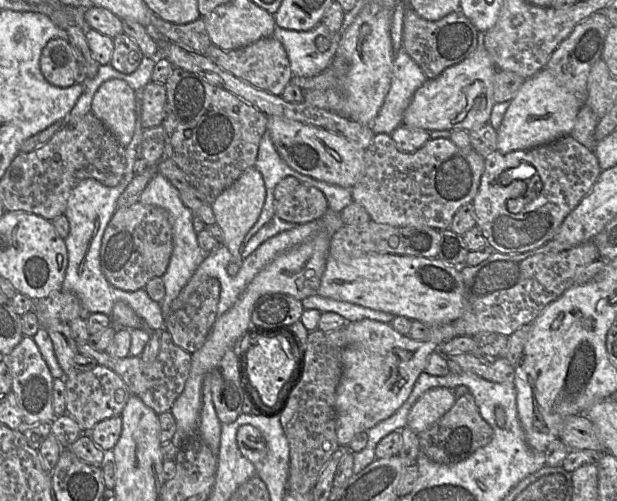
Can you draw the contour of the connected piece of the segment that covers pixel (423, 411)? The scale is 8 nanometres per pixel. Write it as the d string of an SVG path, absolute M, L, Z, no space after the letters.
M434 387L427 390L411 407L407 426L416 434L427 430L451 409L456 399L453 389Z

